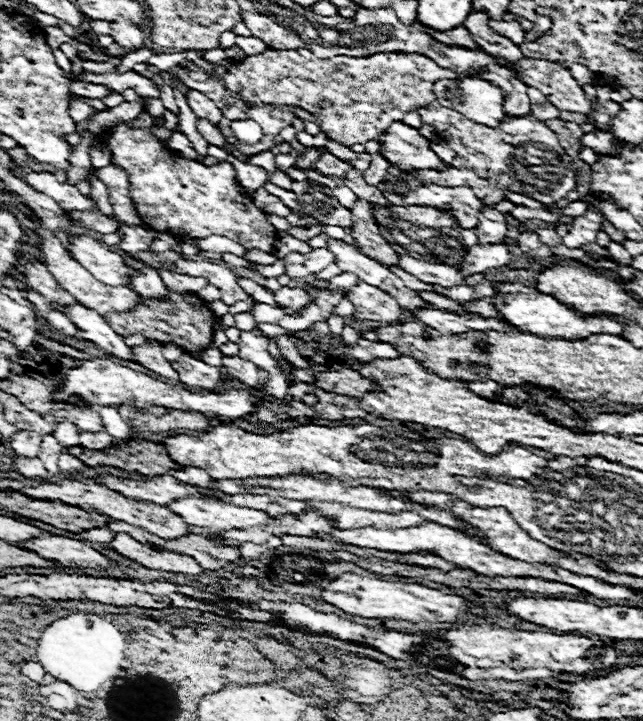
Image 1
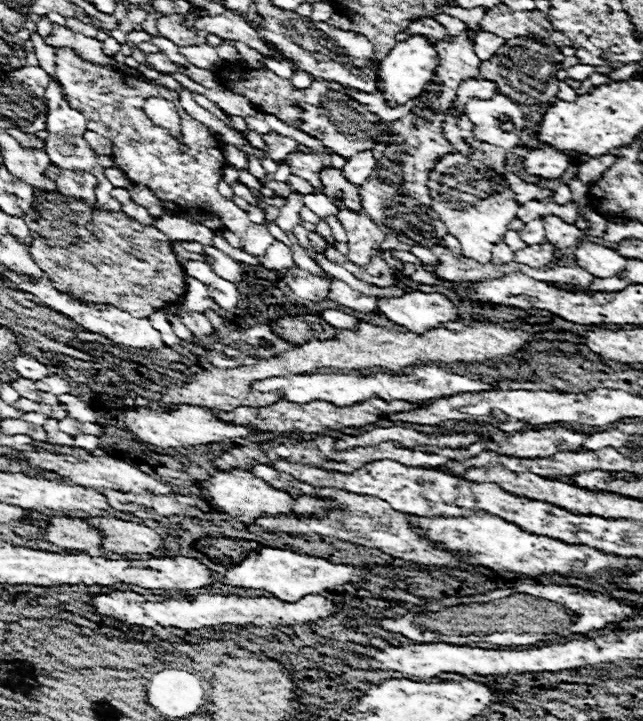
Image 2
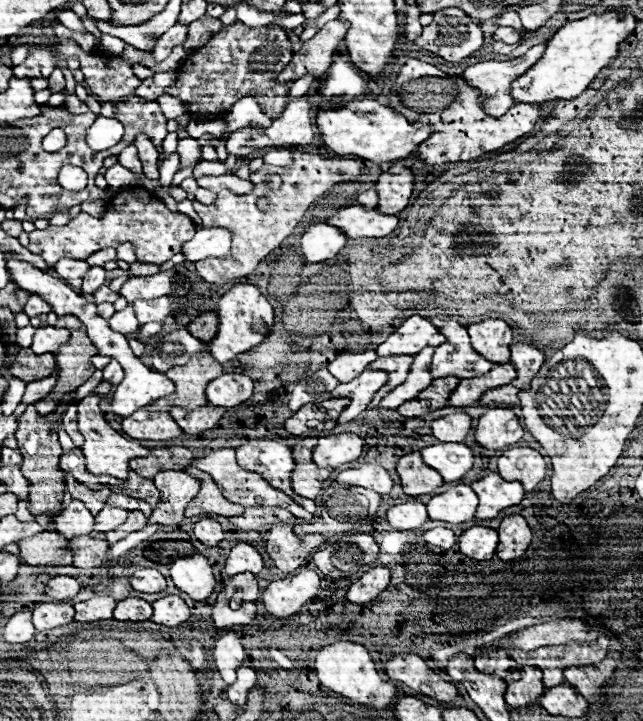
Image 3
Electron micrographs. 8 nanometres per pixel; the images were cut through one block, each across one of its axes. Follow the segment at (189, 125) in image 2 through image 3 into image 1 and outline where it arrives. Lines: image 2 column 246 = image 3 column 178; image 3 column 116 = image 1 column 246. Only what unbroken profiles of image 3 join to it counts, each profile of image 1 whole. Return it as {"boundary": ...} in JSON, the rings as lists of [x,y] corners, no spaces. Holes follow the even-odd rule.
{"boundary":[[[120,122],[108,128],[102,138],[112,152],[112,164],[124,168],[130,176],[130,196],[138,216],[156,232],[170,232],[176,236],[226,236],[246,248],[264,252],[274,250],[276,230],[266,220],[266,214],[256,208],[252,198],[236,188],[234,168],[228,162],[204,166],[196,160],[180,158],[160,146],[158,138],[148,128],[132,128]]]}

